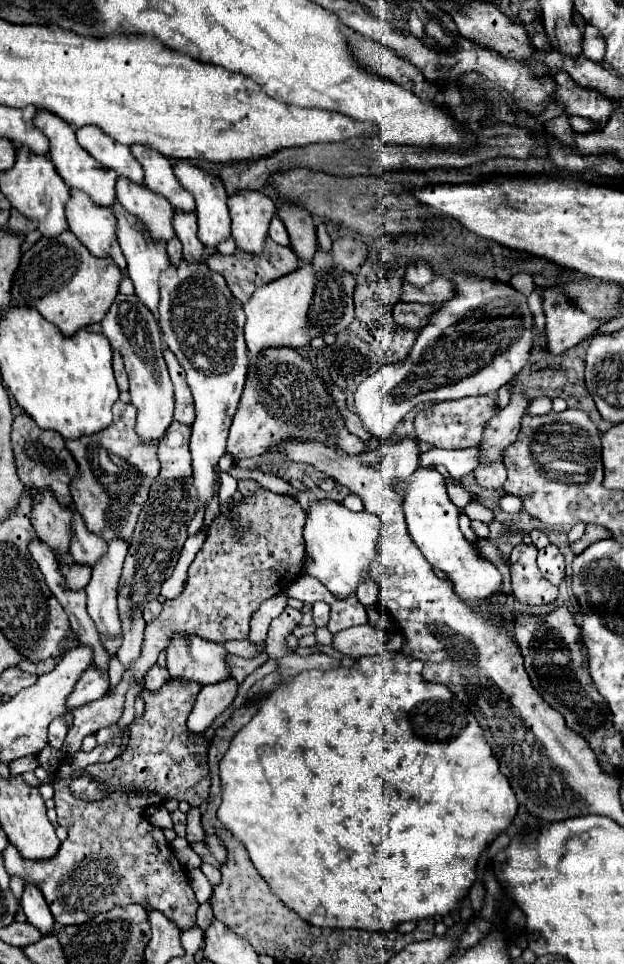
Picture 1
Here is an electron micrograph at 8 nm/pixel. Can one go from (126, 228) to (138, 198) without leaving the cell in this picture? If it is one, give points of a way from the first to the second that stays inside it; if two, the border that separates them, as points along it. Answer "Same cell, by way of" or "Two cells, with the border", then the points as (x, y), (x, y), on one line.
Two cells, with the border (116, 200), (119, 200), (124, 210), (128, 211), (128, 214), (131, 214), (137, 221), (141, 222), (142, 227)

